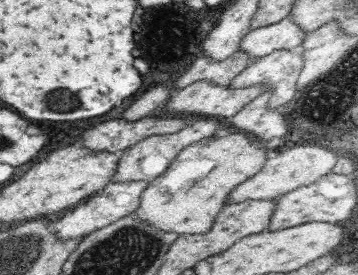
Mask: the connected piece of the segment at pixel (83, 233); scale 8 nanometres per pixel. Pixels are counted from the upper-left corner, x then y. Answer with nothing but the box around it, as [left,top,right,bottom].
[52,181,147,241]

